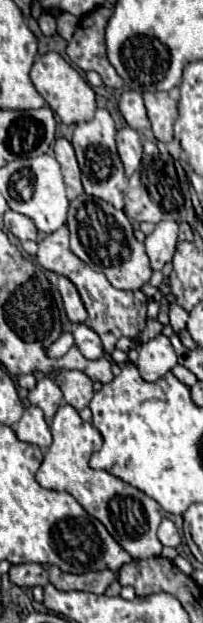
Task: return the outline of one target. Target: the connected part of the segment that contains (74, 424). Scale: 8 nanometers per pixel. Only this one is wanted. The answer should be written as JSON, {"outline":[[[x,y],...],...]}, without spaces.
{"outline":[[[71,405],[59,407],[51,423],[53,443],[45,453],[45,459],[37,471],[37,483],[45,489],[65,491],[77,499],[77,503],[95,519],[99,519],[113,539],[133,557],[147,559],[159,557],[163,545],[157,539],[157,527],[161,523],[159,503],[147,497],[143,491],[127,485],[115,475],[107,471],[89,469],[91,455],[103,445],[101,433],[87,421],[79,417],[79,413]]]}

